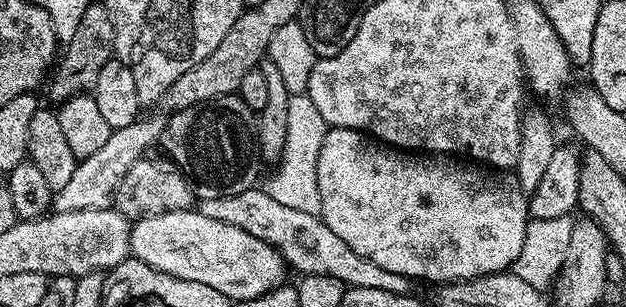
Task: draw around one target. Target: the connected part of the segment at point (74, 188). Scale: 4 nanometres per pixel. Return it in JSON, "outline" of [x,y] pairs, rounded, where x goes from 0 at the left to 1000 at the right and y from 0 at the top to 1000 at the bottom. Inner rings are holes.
{"outline":[[[236,381],[219,388],[208,414],[179,423],[176,453],[150,505],[123,521],[118,570],[105,593],[105,609],[88,619],[83,645],[83,681],[91,694],[125,687],[126,681],[171,681],[181,664],[188,596],[208,557],[208,544],[232,508],[236,482],[248,476],[262,420],[264,384]]]}

